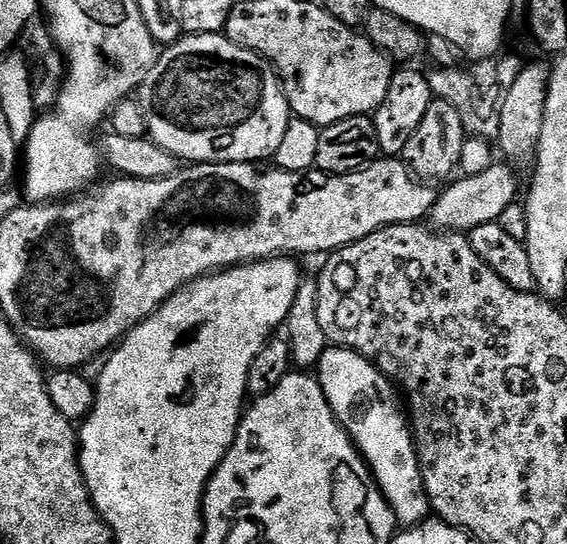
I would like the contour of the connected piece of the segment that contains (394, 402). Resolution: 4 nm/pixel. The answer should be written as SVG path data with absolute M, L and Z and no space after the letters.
M334 344L328 345L327 351L321 356L317 377L329 408L371 467L375 483L391 505L396 523L403 528L420 525L429 514L427 490L423 487L419 455L415 453L409 418L404 407L403 410L399 407L396 387L391 379L357 351Z

